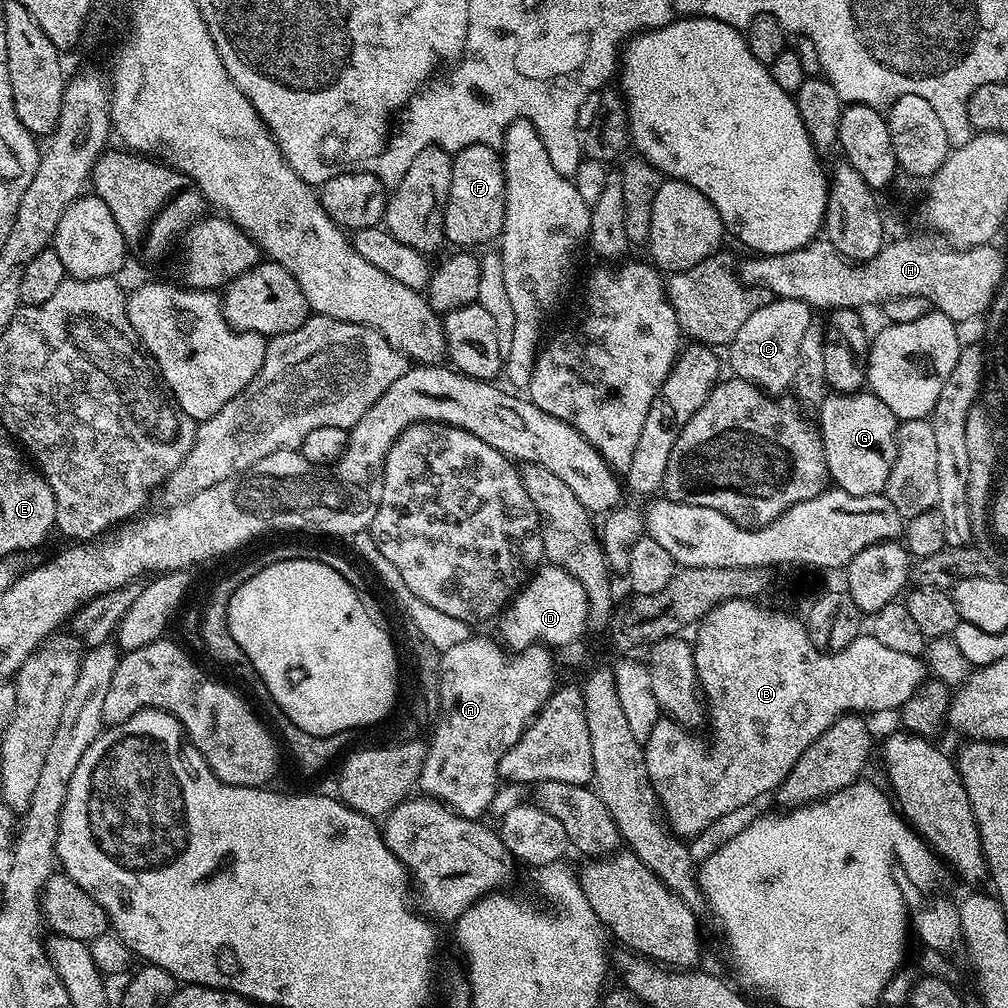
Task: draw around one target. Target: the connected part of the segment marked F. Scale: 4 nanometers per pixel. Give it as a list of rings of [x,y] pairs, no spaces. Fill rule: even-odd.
[[[471,144],[455,153],[450,174],[450,194],[444,211],[444,239],[448,244],[456,244],[460,250],[476,250],[479,244],[488,244],[497,239],[504,225],[504,203],[506,202],[506,182],[504,181],[504,161],[501,153],[491,144]]]

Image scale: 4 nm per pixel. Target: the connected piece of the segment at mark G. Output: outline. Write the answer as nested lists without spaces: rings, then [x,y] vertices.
[[[871,390],[837,392],[819,401],[818,431],[831,483],[846,494],[878,496],[883,493],[890,476],[892,459],[896,457],[898,418]]]

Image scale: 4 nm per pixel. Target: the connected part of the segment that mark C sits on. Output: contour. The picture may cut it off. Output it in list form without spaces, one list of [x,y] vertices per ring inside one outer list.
[[[773,298],[769,304],[754,310],[732,343],[727,345],[726,364],[732,367],[731,375],[769,394],[787,393],[796,383],[798,345],[806,334],[806,326],[810,326],[813,319],[813,309],[801,300]]]

